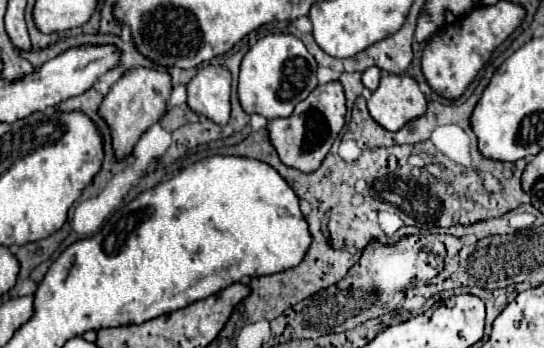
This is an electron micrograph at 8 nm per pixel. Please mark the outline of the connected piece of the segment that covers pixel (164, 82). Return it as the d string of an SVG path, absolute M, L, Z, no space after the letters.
M131 68L127 74L123 74L109 90L109 94L103 98L103 104L99 106L99 114L107 120L111 126L111 136L113 136L113 148L117 158L123 158L125 154L133 152L133 146L141 138L141 134L161 120L167 112L169 96L171 96L171 74L169 72L159 72L151 68Z

